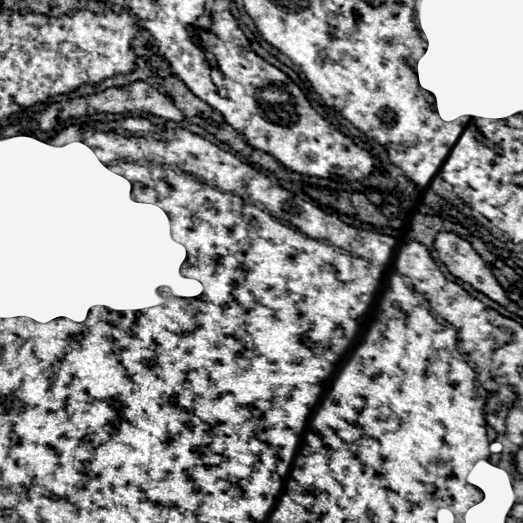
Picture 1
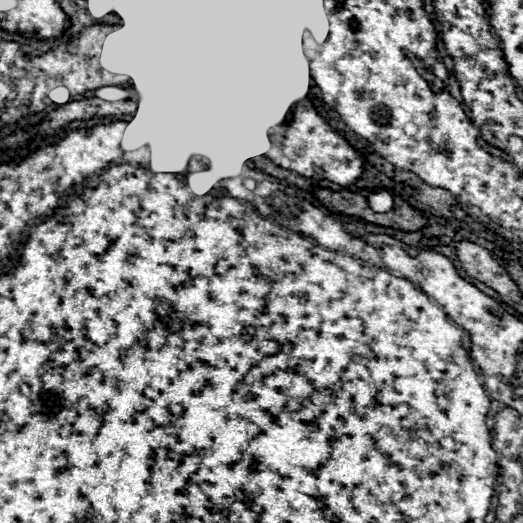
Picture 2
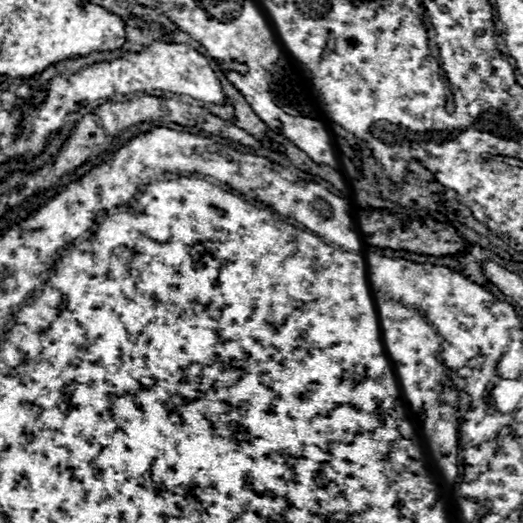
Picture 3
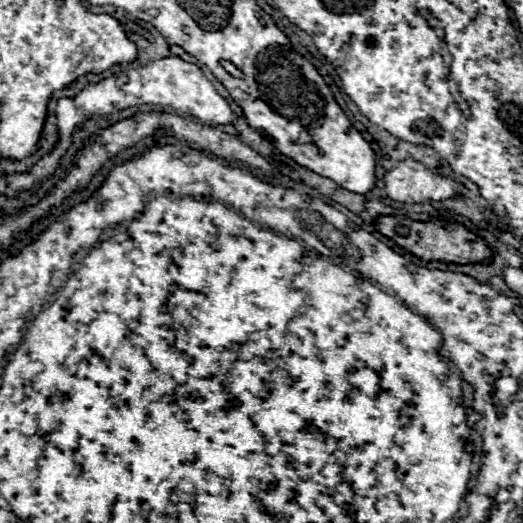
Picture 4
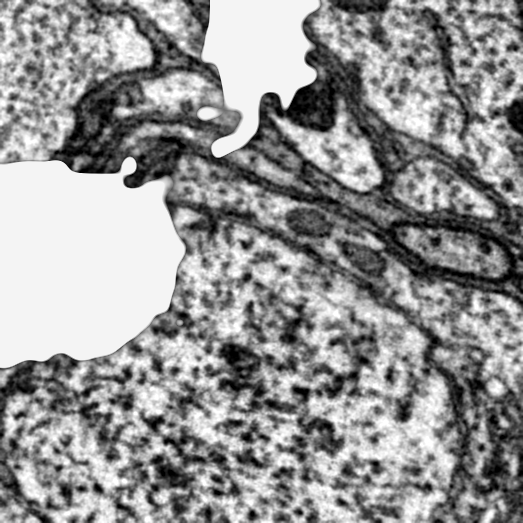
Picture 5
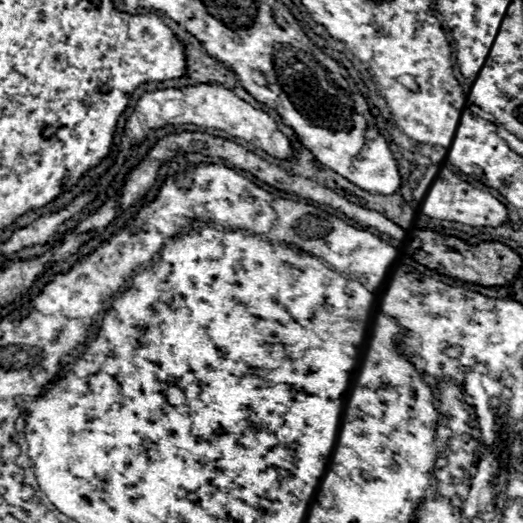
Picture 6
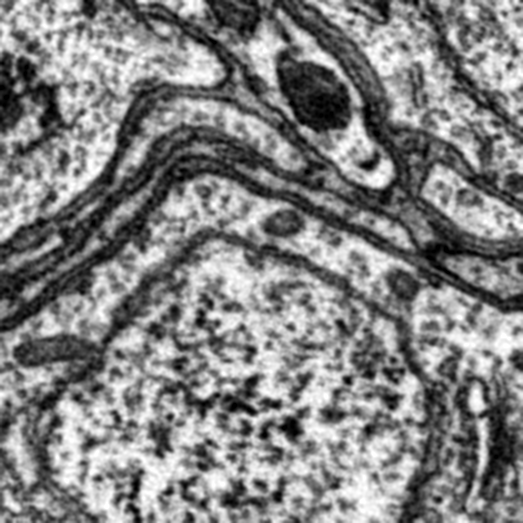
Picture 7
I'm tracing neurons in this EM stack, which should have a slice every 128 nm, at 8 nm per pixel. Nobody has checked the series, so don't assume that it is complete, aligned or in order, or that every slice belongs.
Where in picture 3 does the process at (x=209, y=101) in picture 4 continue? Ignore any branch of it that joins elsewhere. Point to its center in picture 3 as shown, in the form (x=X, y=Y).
(x=180, y=69)

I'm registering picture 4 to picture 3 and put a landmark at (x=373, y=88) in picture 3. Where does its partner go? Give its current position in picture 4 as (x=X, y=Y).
(x=386, y=83)

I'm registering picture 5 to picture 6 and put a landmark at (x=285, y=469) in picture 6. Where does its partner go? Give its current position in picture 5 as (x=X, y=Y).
(x=270, y=463)

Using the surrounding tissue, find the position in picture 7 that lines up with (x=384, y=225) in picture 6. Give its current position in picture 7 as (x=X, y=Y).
(x=369, y=219)

